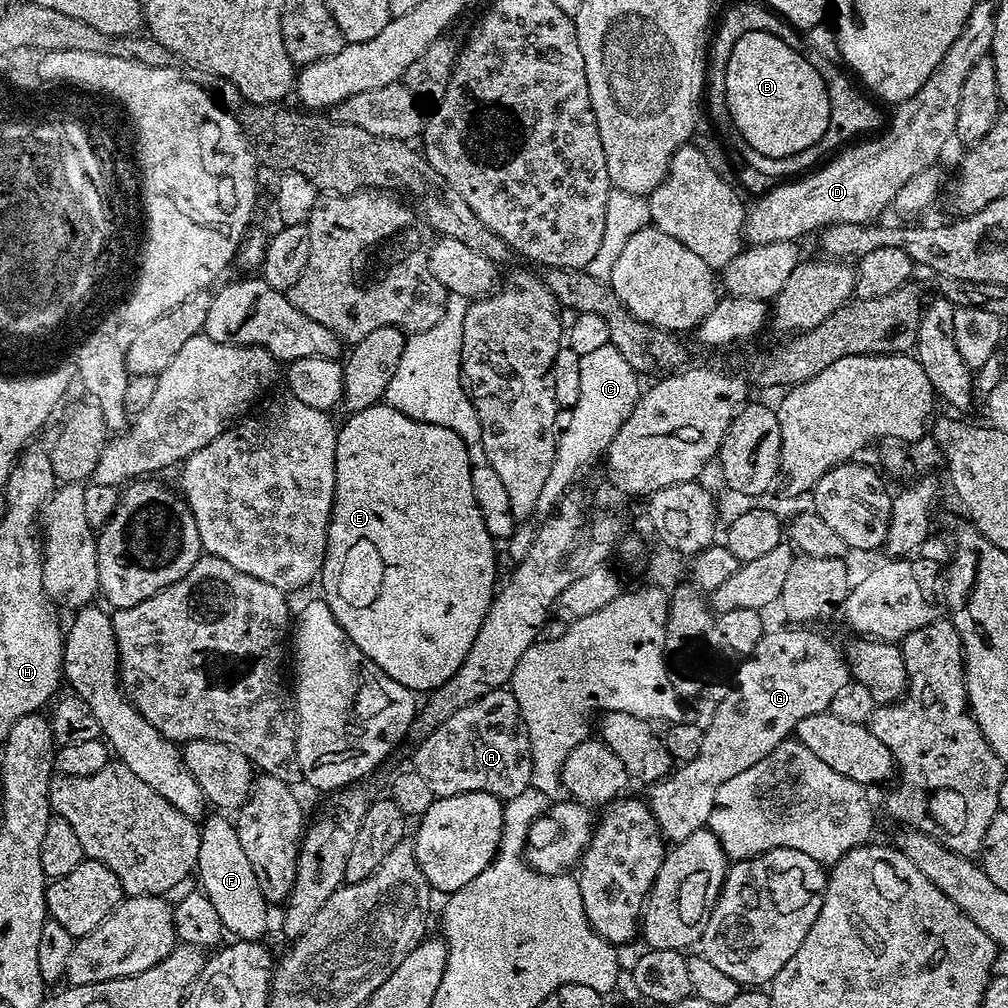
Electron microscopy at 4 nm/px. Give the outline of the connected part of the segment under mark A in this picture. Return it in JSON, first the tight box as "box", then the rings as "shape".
{"box":[411,687,532,802],"shape":[[[507,687],[494,689],[478,697],[476,701],[462,706],[428,737],[419,741],[415,748],[416,757],[413,758],[411,767],[418,774],[422,774],[422,778],[426,778],[426,783],[430,785],[430,790],[434,790],[437,798],[467,792],[485,792],[507,802],[513,800],[515,796],[520,796],[532,784],[531,743],[520,717],[518,702]]]}

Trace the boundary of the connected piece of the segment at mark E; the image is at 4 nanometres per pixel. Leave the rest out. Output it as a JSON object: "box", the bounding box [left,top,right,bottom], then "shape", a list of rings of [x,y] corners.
{"box":[318,402,498,694],"shape":[[[387,402],[371,404],[370,407],[363,408],[360,412],[352,412],[349,417],[349,420],[344,425],[342,423],[339,425],[336,434],[336,481],[334,482],[334,498],[332,499],[332,517],[328,523],[328,545],[324,551],[324,567],[320,570],[318,584],[324,587],[325,593],[323,592],[323,595],[326,597],[336,621],[342,626],[342,630],[346,630],[346,634],[354,642],[354,646],[358,646],[358,650],[362,650],[362,654],[366,654],[366,658],[370,658],[370,662],[377,664],[387,676],[394,678],[394,682],[406,686],[413,694],[421,694],[420,692],[429,694],[442,686],[462,666],[463,659],[466,658],[470,648],[474,645],[475,638],[478,637],[479,628],[483,626],[488,608],[491,606],[494,593],[498,588],[498,581],[496,582],[497,545],[494,543],[492,535],[486,530],[486,522],[482,518],[482,510],[478,510],[478,502],[474,502],[474,482],[472,481],[474,465],[470,462],[470,454],[468,453],[468,448],[462,442],[462,438],[458,438],[452,430],[446,430],[445,427],[434,426],[426,422],[418,422],[414,418],[394,410]]]}

